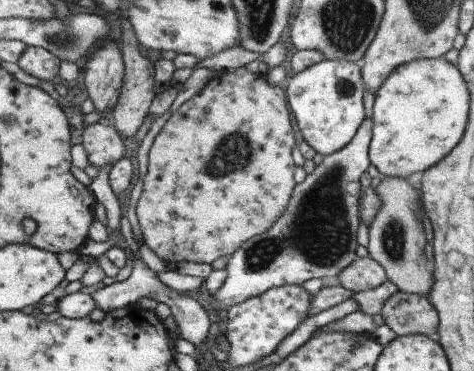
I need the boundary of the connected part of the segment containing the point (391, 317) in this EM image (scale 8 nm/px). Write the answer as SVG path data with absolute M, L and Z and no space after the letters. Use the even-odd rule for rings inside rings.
M397 291L383 303L379 313L397 336L420 334L430 338L436 333L436 311L424 295Z

